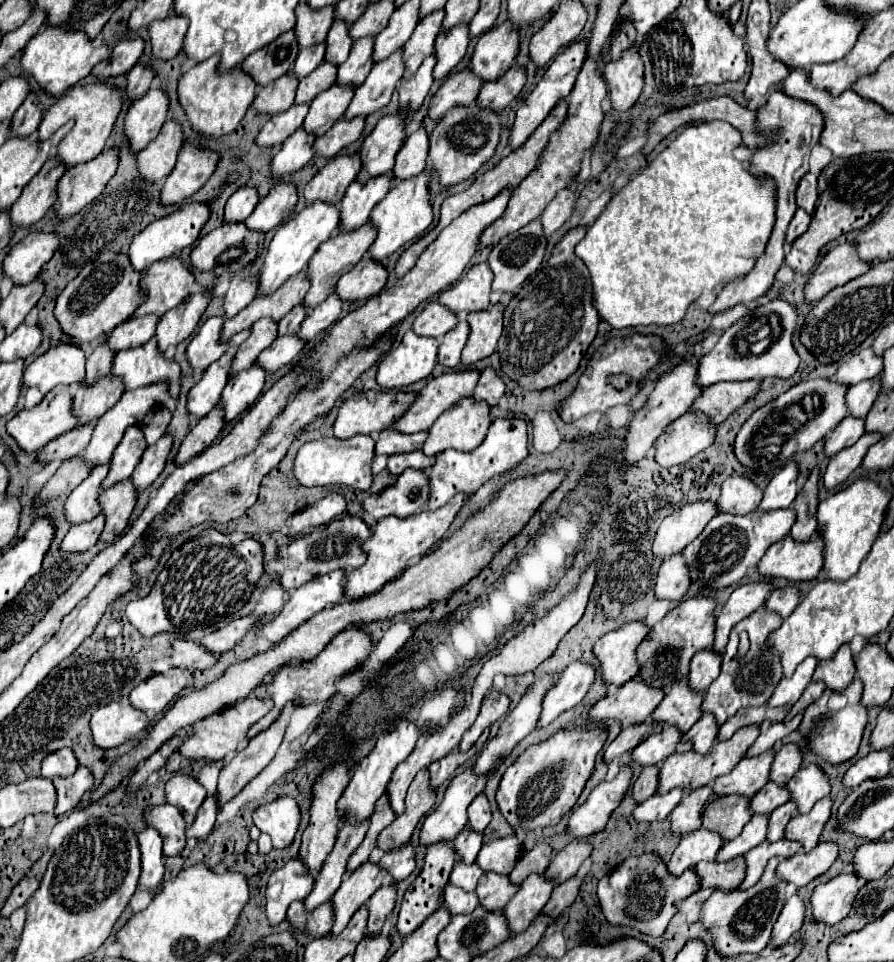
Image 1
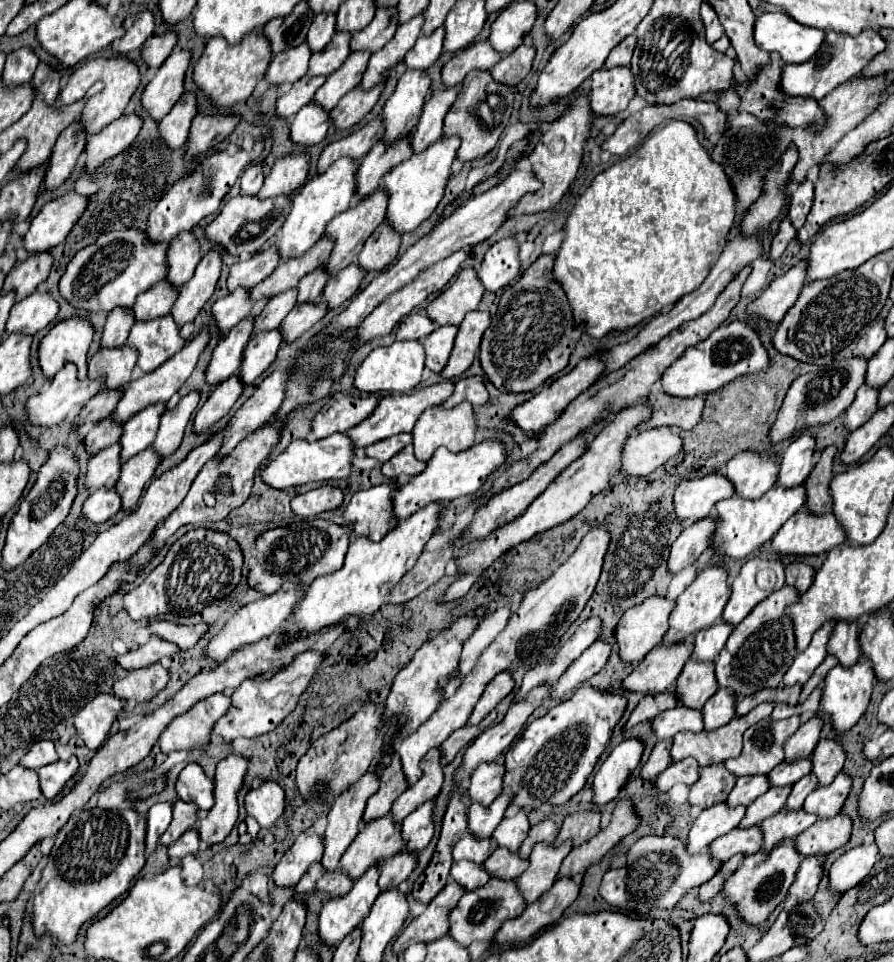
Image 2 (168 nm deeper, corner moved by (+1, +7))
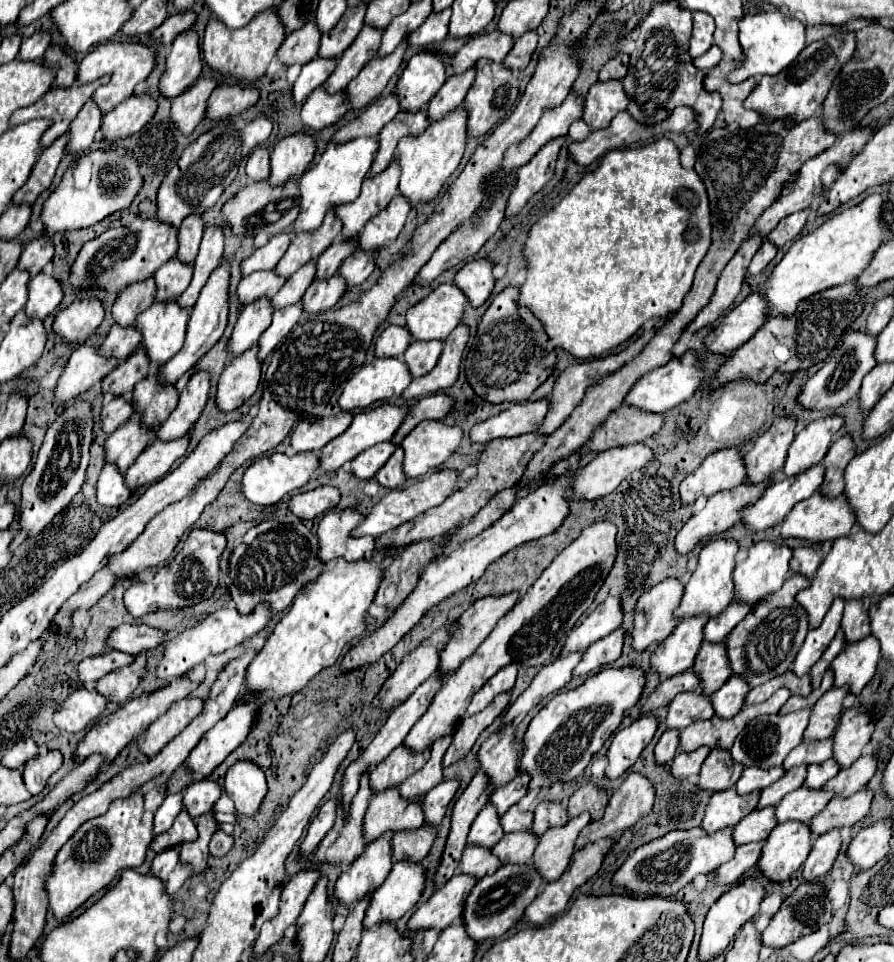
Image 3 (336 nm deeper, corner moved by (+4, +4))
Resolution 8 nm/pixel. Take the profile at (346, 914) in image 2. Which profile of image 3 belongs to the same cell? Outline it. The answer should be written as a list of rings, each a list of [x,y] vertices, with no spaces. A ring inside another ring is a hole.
[[[384,834],[382,838],[370,842],[364,852],[356,858],[356,862],[340,874],[336,888],[334,888],[334,900],[344,906],[354,906],[364,896],[370,896],[376,892],[376,888],[382,884],[382,880],[388,876],[392,868],[392,846],[390,846],[392,834]]]

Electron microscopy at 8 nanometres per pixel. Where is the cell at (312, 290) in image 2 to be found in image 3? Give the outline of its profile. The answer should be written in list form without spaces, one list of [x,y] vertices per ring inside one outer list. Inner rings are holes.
[[[334,242],[320,258],[316,260],[316,276],[314,280],[324,280],[326,276],[332,276],[338,272],[342,260],[354,250],[352,242]]]

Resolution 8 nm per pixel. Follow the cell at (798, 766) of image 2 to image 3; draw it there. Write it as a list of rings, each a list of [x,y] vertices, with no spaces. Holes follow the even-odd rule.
[[[832,738],[822,742],[800,742],[784,760],[784,770],[790,770],[794,766],[810,766],[810,764],[822,764],[832,756]]]

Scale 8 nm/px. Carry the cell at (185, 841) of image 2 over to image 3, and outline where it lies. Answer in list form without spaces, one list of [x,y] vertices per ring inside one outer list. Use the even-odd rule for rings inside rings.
[[[168,848],[160,854],[156,854],[154,862],[152,862],[152,872],[162,878],[162,880],[168,880],[168,874],[176,868],[176,864],[180,862],[180,852],[178,848]]]

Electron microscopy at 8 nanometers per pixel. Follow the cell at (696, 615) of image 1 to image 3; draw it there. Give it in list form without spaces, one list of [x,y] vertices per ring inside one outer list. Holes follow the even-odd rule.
[[[710,540],[704,544],[700,556],[698,556],[698,568],[694,570],[692,578],[684,586],[684,596],[680,606],[674,610],[674,618],[684,620],[692,616],[706,614],[710,618],[718,616],[734,596],[734,584],[732,584],[732,570],[734,570],[734,558],[738,552],[738,544],[734,540]]]

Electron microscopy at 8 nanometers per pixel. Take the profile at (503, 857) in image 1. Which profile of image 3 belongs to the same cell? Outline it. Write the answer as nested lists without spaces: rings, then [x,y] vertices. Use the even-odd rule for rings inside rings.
[[[512,806],[502,818],[500,818],[500,826],[504,828],[504,832],[526,832],[530,830],[534,820],[532,812],[520,812],[518,806]]]

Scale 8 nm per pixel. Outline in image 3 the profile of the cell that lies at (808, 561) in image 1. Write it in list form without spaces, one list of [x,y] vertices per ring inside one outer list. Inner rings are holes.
[[[816,492],[814,496],[810,496],[808,500],[802,500],[800,504],[796,504],[796,508],[792,508],[792,512],[782,522],[780,538],[782,540],[800,538],[800,540],[808,540],[810,544],[822,544],[826,540],[836,540],[836,538],[848,536],[852,526],[854,526],[854,516],[848,508],[846,496],[836,496],[836,498],[828,500],[826,496],[820,496],[820,492]]]

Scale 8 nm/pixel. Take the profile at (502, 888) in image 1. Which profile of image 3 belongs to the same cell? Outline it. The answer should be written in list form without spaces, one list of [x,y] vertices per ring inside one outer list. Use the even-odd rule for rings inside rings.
[[[530,832],[504,834],[504,838],[492,848],[492,854],[500,858],[502,864],[530,864],[538,838]]]

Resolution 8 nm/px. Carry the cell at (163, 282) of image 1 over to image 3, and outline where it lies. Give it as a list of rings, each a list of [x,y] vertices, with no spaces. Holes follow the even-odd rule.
[[[188,216],[182,226],[178,228],[178,254],[176,260],[180,260],[182,264],[192,264],[194,258],[198,256],[198,248],[202,242],[202,234],[204,234],[204,224],[200,216]]]

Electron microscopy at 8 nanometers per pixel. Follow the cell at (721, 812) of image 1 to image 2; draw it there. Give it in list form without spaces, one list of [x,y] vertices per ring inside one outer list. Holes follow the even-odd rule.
[[[749,775],[749,777],[739,777],[733,791],[727,797],[727,805],[749,805],[753,803],[759,795],[763,795],[769,789],[769,779],[767,775]]]

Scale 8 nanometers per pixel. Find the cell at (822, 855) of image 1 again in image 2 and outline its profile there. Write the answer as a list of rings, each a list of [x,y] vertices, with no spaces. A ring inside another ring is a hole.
[[[843,811],[831,819],[817,819],[797,837],[797,849],[801,855],[831,853],[849,841],[851,825],[851,819]]]

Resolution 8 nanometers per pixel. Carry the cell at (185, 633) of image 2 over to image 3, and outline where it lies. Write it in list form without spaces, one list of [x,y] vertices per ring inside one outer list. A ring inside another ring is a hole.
[[[122,624],[116,630],[112,630],[108,644],[112,644],[116,650],[140,654],[150,648],[158,648],[164,644],[166,632],[160,628],[152,628],[148,624]]]

